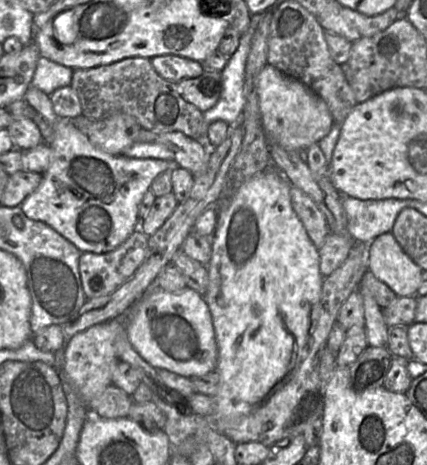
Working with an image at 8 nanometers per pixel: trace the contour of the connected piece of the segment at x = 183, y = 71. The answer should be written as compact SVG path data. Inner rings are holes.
M167 54L150 60L161 77L174 83L187 78L197 78L204 72L202 63L182 56Z

